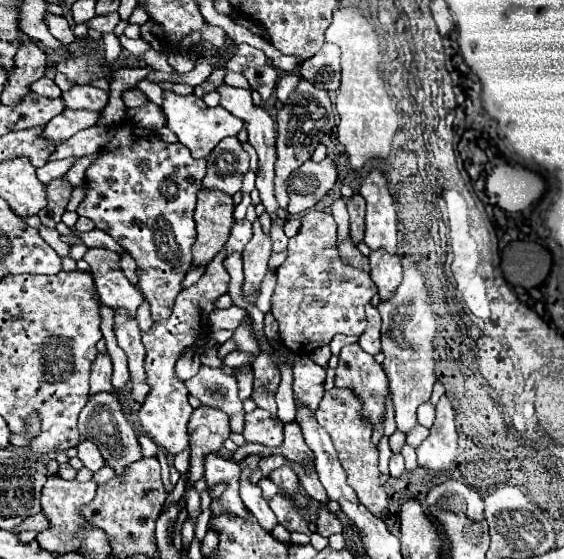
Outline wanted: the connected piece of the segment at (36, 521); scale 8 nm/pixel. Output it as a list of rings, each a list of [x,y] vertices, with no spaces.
[[[40,512],[40,514],[28,518],[26,522],[22,522],[22,524],[16,528],[16,532],[20,532],[20,530],[36,530],[36,532],[42,532],[42,530],[48,530],[48,526],[50,526],[50,520]]]

